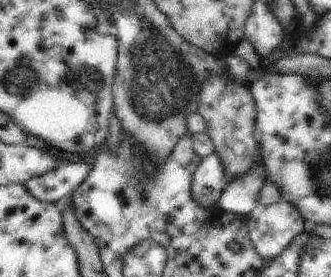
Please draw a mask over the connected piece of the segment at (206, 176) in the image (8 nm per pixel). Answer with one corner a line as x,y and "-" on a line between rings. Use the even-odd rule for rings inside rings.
216,153
201,159
194,171
190,192
193,201
207,209
214,207
227,186
222,161

